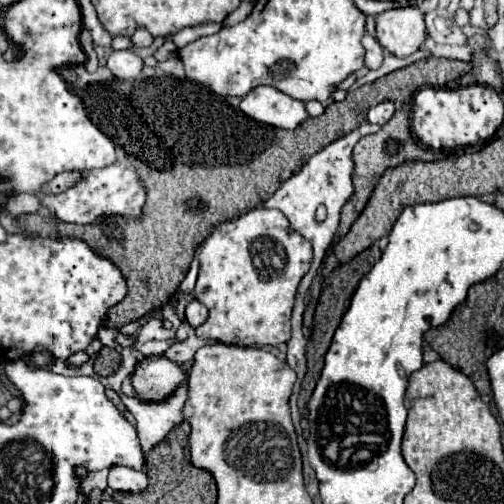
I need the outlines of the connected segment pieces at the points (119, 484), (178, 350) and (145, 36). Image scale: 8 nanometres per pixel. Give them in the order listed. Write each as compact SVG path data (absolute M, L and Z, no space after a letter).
M113 466L109 472L109 488L121 492L143 492L147 488L147 474L143 470L133 470L125 466Z
M185 340L185 342L177 342L175 346L169 348L167 356L173 358L173 360L191 360L191 354L193 354L199 346L203 346L201 340Z
M139 28L139 30L131 36L131 40L133 40L133 44L135 44L137 48L147 48L147 46L153 44L151 32L149 32L149 30L143 30L143 28Z

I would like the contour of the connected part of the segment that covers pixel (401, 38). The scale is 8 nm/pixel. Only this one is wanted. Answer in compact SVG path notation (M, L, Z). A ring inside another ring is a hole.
M395 8L377 18L377 42L393 56L407 58L425 42L425 22L419 8Z

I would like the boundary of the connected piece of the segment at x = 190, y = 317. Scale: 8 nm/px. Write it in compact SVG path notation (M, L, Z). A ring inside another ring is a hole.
M191 300L191 302L187 304L187 308L185 308L185 318L187 318L187 322L189 322L193 328L201 326L201 324L207 320L207 316L209 316L207 308L205 308L201 302L197 302L197 300Z

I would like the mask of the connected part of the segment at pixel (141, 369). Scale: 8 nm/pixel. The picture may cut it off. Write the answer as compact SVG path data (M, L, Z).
M145 356L131 374L131 384L135 384L137 398L143 402L171 398L185 380L189 380L187 372L167 356Z

